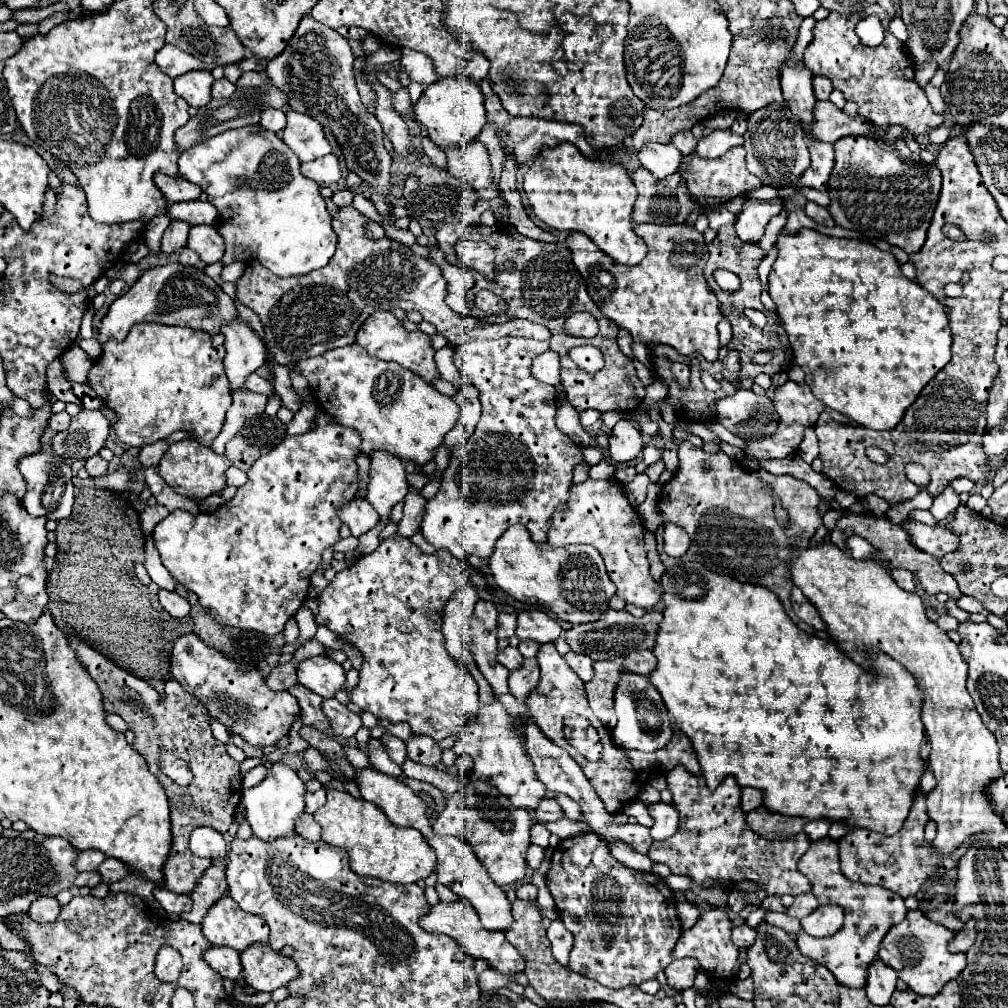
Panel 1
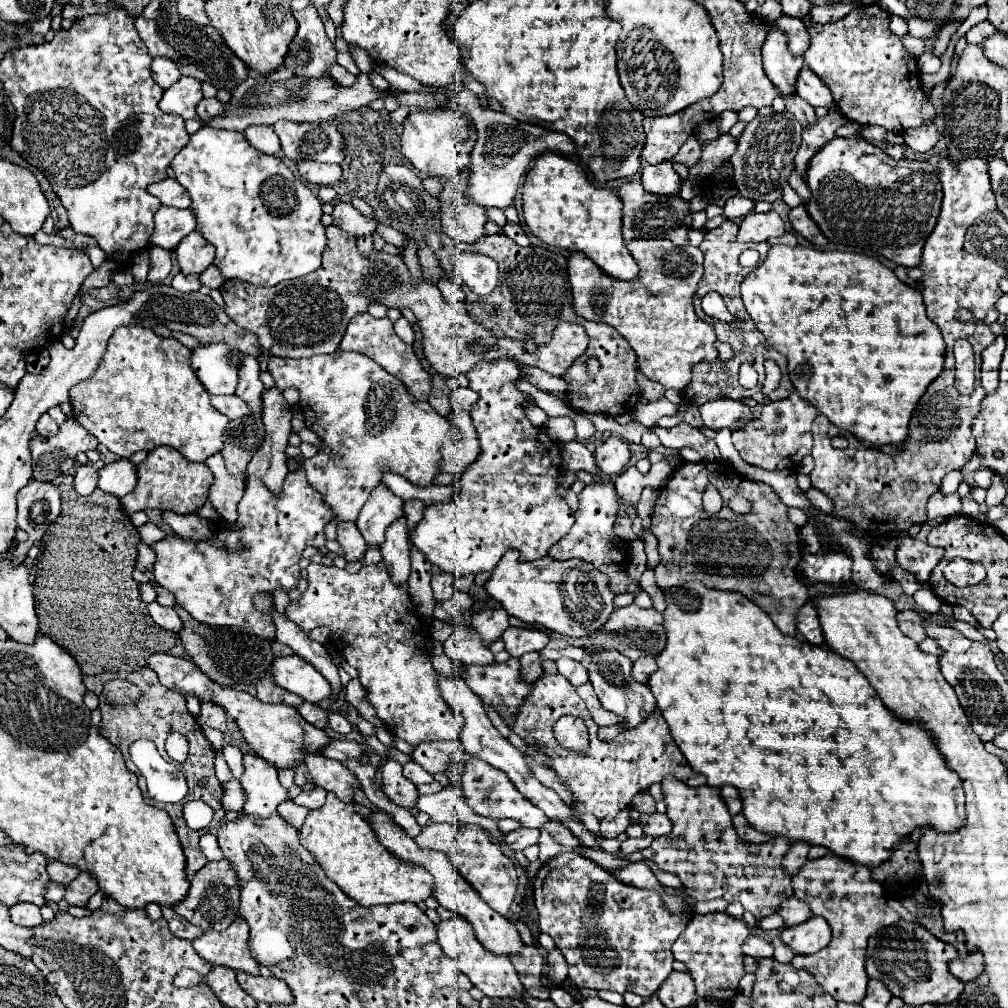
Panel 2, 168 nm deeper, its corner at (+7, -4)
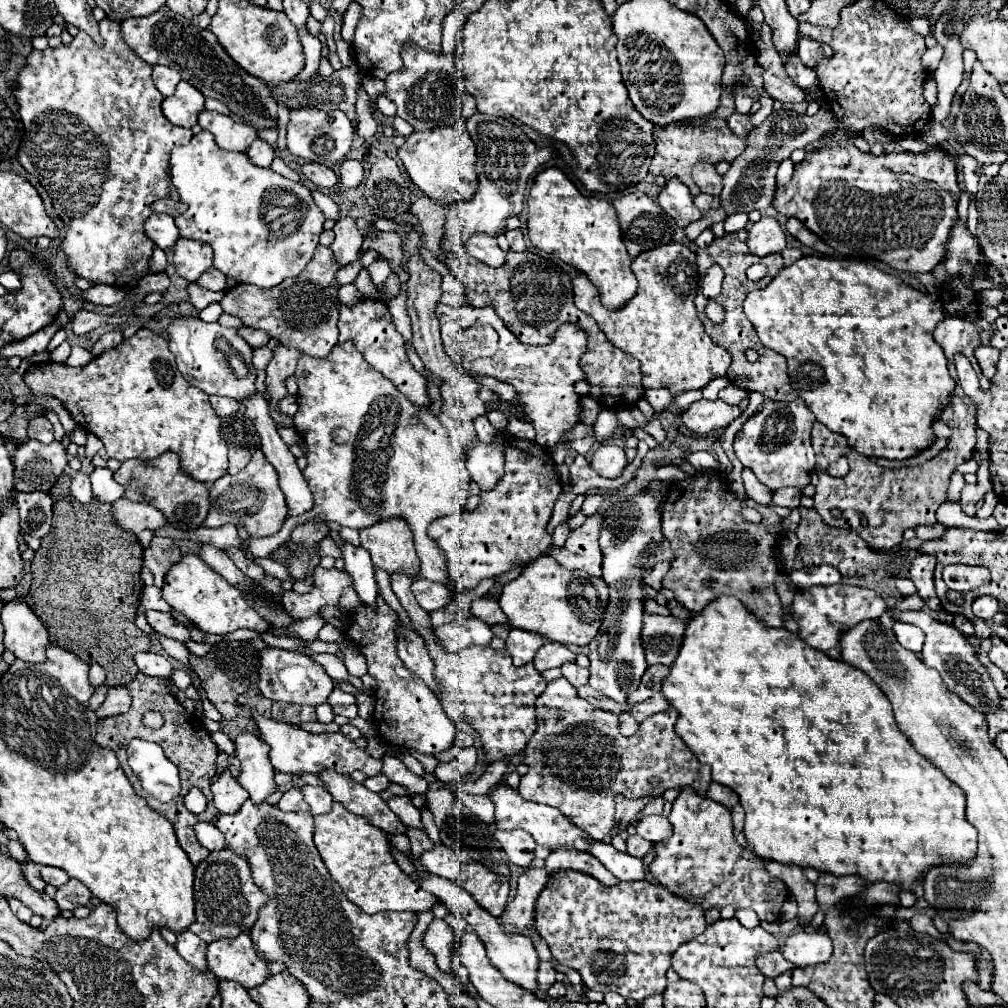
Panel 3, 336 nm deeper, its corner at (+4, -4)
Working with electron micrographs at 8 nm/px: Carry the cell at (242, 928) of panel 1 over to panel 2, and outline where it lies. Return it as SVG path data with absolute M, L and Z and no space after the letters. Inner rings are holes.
M237 918L229 928L221 932L203 932L191 944L209 964L221 964L259 976L259 964L249 952L249 926L241 918Z

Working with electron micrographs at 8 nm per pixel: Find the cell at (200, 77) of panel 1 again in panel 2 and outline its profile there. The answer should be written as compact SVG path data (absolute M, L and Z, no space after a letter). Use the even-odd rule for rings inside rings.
M181 76L171 88L165 90L165 94L159 102L159 108L163 112L179 114L183 118L197 118L195 106L199 104L201 98L203 98L201 82L187 78L187 76Z

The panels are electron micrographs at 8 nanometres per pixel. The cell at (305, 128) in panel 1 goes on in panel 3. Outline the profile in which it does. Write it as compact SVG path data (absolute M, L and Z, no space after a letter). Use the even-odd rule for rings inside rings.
M316 108L290 110L290 124L288 124L288 136L286 136L288 150L294 156L304 158L306 162L320 162L326 166L342 162L346 158L346 154L350 152L352 138L354 138L352 122L340 110L336 110L336 112L320 112Z

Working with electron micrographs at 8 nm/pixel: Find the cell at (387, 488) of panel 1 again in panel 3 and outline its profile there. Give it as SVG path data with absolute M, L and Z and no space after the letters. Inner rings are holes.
M392 518L392 520L384 520L384 522L378 522L370 528L360 530L360 544L362 544L362 548L366 548L370 552L372 562L374 562L376 568L386 570L390 576L392 574L406 574L410 578L418 578L420 560L414 552L412 530L408 528L408 524L404 520Z

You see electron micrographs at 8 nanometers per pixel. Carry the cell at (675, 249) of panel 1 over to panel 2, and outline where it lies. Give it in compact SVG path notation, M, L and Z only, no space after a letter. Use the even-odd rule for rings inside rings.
M629 240L627 248L631 256L639 264L639 276L635 280L613 280L613 276L605 276L597 264L593 264L587 256L579 252L571 252L567 258L567 272L573 290L573 306L577 316L593 322L603 322L613 326L635 350L641 372L659 382L663 388L685 388L691 380L691 366L697 362L717 360L717 350L713 348L715 330L711 324L701 320L693 308L693 296L697 292L697 284L703 276L703 256L701 250L687 244L675 246L669 240Z

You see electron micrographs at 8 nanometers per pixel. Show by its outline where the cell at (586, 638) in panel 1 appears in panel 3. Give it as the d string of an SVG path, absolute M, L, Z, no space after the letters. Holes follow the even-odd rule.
M646 614L642 628L642 644L648 664L672 666L672 662L680 652L684 630L686 630L686 622L674 616Z

